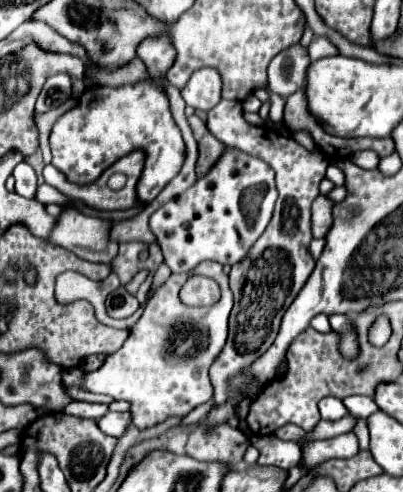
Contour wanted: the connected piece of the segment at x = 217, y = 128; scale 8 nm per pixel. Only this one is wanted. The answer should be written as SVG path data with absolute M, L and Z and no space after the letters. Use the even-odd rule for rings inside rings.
M219 101L207 113L207 129L225 145L235 145L235 149L243 149L263 161L267 161L275 169L275 181L279 189L279 199L275 203L273 217L263 231L263 235L253 243L247 257L235 263L229 273L229 285L235 295L235 305L229 319L229 339L215 365L211 367L211 383L215 393L231 393L227 391L227 383L231 377L239 373L239 369L247 369L257 357L261 357L277 337L279 323L303 289L309 279L315 261L309 255L311 243L311 203L319 195L319 183L325 177L327 157L321 151L307 151L293 139L287 139L271 127L253 127L243 119L239 101Z

